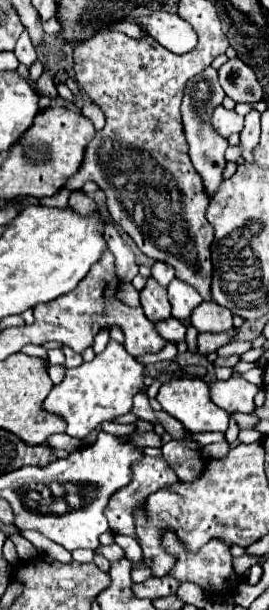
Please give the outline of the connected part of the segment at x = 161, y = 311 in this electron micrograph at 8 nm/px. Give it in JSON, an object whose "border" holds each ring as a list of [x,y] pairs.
{"border":[[[149,278],[147,286],[141,290],[141,306],[145,310],[145,316],[153,324],[171,318],[171,304],[167,300],[167,290],[153,278]]]}

